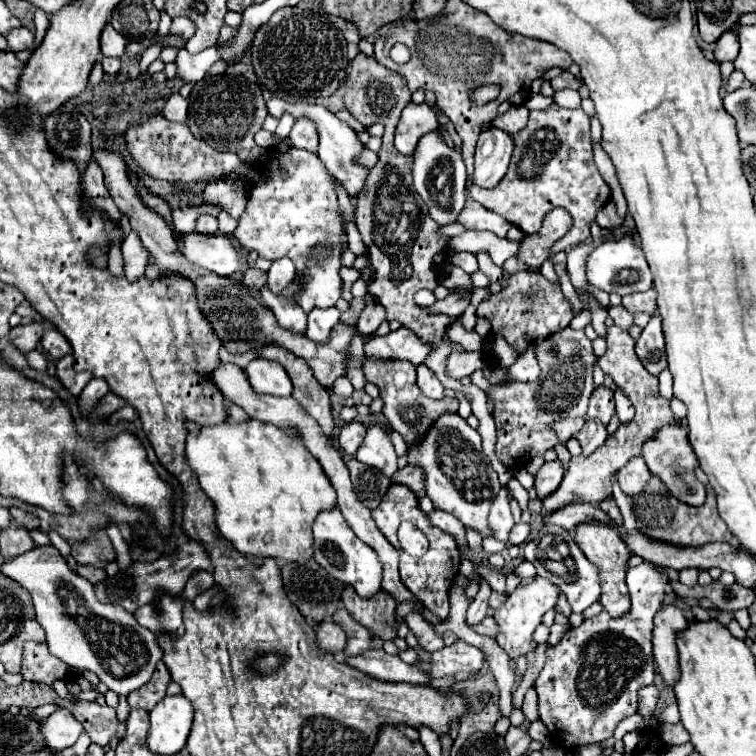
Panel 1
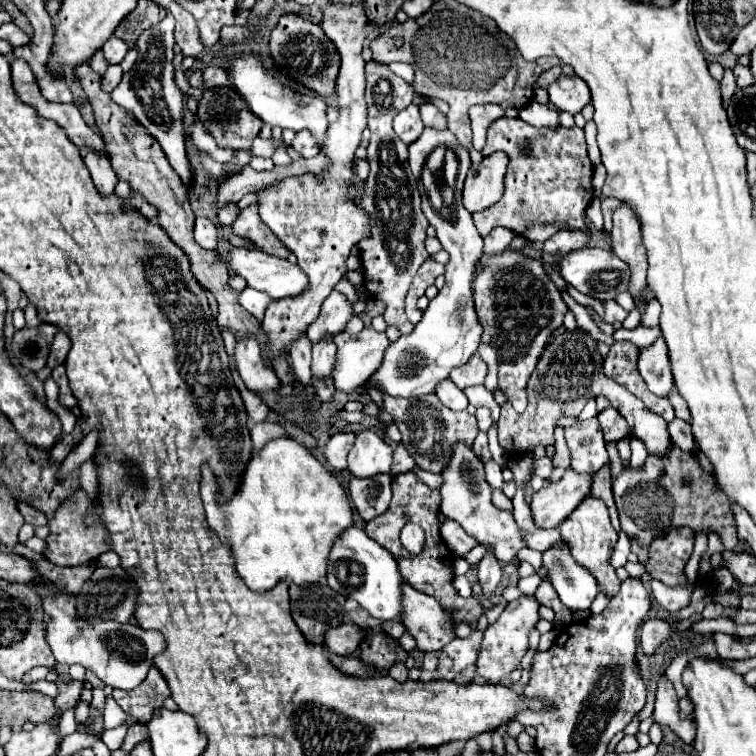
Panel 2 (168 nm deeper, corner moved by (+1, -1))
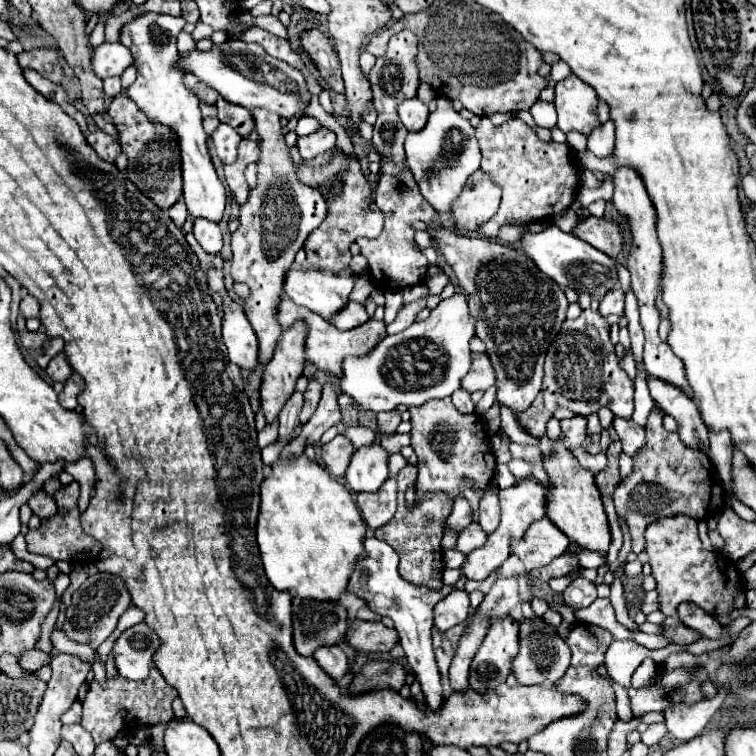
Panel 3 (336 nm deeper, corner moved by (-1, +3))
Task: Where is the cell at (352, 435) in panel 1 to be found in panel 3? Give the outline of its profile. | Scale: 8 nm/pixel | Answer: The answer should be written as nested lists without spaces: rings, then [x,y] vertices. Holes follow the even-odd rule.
[[[336,435],[330,443],[322,445],[324,467],[332,477],[344,477],[344,471],[350,465],[352,453],[354,453],[354,447],[350,439],[346,439],[344,435]]]

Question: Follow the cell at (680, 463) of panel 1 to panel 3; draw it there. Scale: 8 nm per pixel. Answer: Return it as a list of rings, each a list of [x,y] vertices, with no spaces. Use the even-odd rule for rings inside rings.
[[[580,293],[578,303],[582,307],[580,317],[574,319],[574,321],[564,321],[558,337],[552,341],[552,345],[548,349],[546,363],[544,363],[544,373],[546,375],[544,375],[544,383],[542,383],[542,403],[536,401],[530,407],[530,411],[520,413],[516,417],[516,419],[520,419],[522,427],[534,437],[544,437],[546,435],[546,423],[548,423],[548,419],[552,417],[552,413],[558,407],[566,407],[566,409],[570,409],[570,411],[574,411],[578,415],[584,415],[584,417],[596,413],[604,405],[616,417],[624,417],[624,419],[630,419],[632,411],[634,411],[634,385],[632,385],[630,377],[618,365],[618,357],[614,353],[614,345],[610,343],[610,325],[608,325],[608,321],[598,311],[592,311],[588,293]]]

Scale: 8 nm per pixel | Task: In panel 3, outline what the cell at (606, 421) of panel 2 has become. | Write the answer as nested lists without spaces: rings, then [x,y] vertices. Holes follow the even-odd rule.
[[[616,417],[616,419],[614,419],[614,431],[616,431],[616,435],[618,435],[620,441],[622,441],[624,453],[630,455],[630,457],[632,457],[634,453],[638,453],[638,451],[644,447],[644,443],[646,443],[646,433],[644,433],[644,429],[642,429],[638,423],[634,423],[632,419],[628,421],[628,419]]]

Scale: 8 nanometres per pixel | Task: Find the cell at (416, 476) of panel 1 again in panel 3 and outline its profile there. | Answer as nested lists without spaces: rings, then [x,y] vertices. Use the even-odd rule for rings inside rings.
[[[394,433],[394,435],[380,435],[380,445],[382,445],[386,451],[390,451],[390,453],[400,451],[402,447],[409,446],[410,442],[410,434]]]

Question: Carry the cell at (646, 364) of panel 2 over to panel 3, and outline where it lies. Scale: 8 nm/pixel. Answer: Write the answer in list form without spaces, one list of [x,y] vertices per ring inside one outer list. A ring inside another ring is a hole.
[[[650,377],[648,387],[656,405],[662,407],[666,415],[678,421],[678,435],[682,443],[708,455],[708,427],[700,419],[696,403],[684,393],[678,393],[674,385],[662,385],[662,381],[654,381],[654,377]]]

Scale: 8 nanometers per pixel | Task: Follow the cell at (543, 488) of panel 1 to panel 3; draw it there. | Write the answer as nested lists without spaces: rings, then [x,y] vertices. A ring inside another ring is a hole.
[[[580,415],[560,421],[560,429],[564,433],[564,445],[568,449],[580,445],[586,439],[586,425],[588,425],[586,417],[580,417]]]

